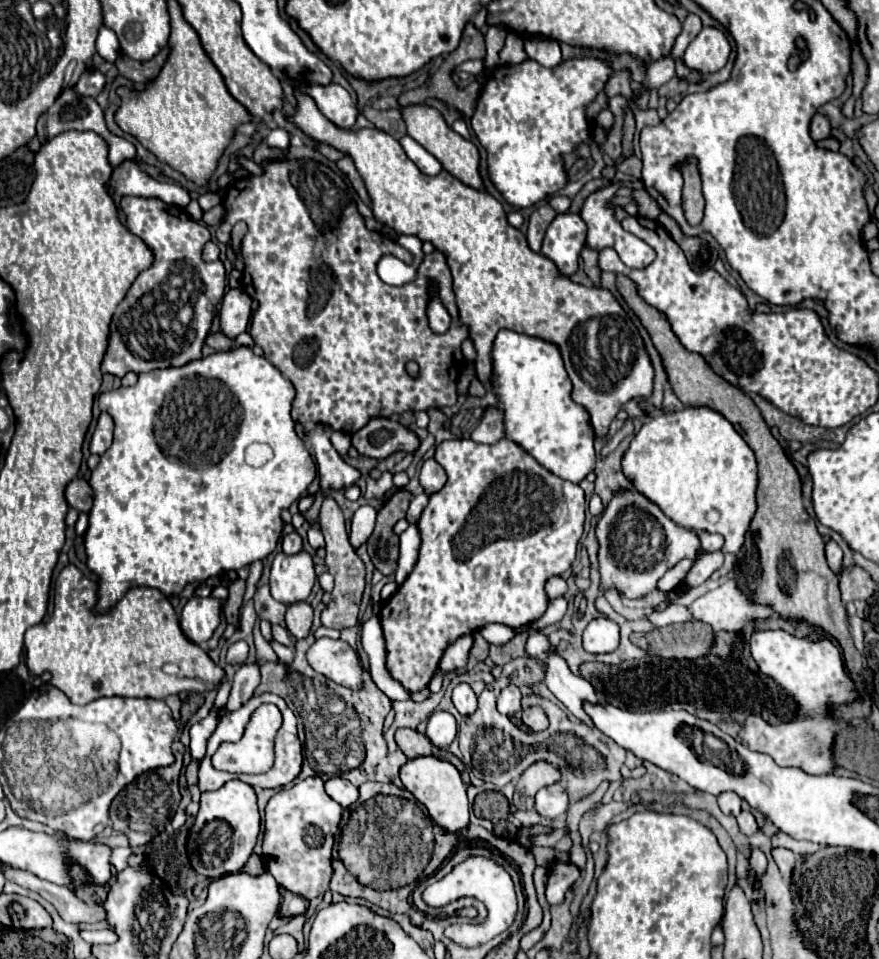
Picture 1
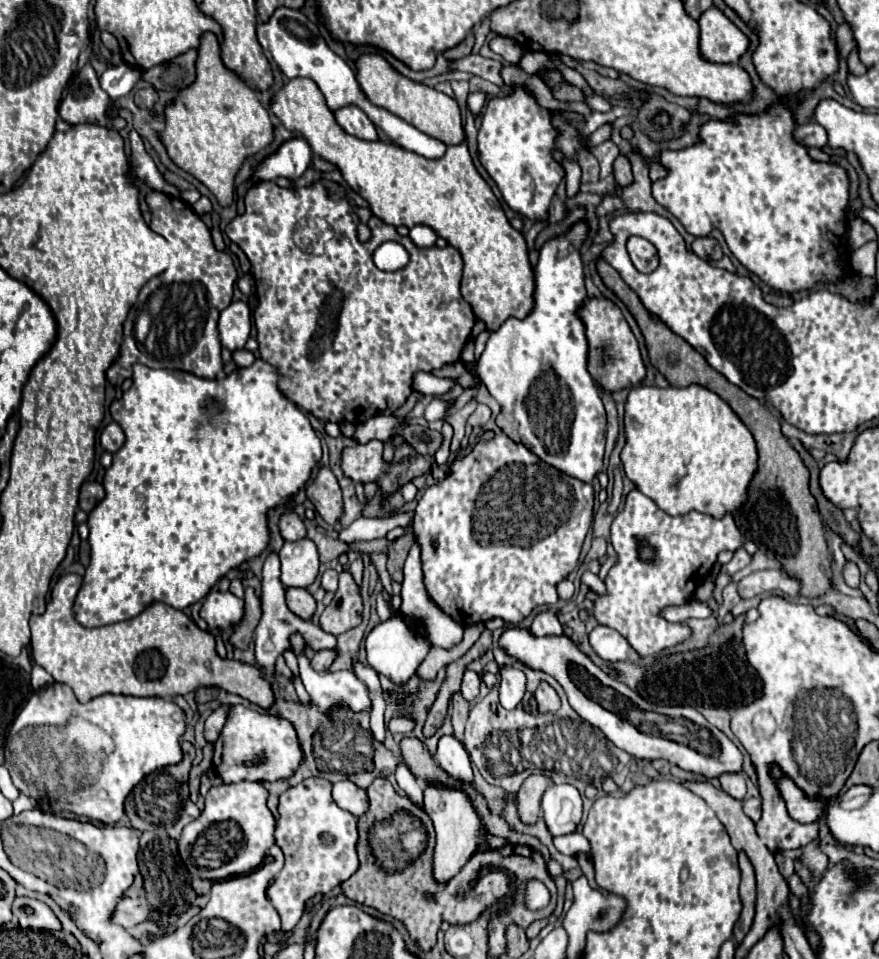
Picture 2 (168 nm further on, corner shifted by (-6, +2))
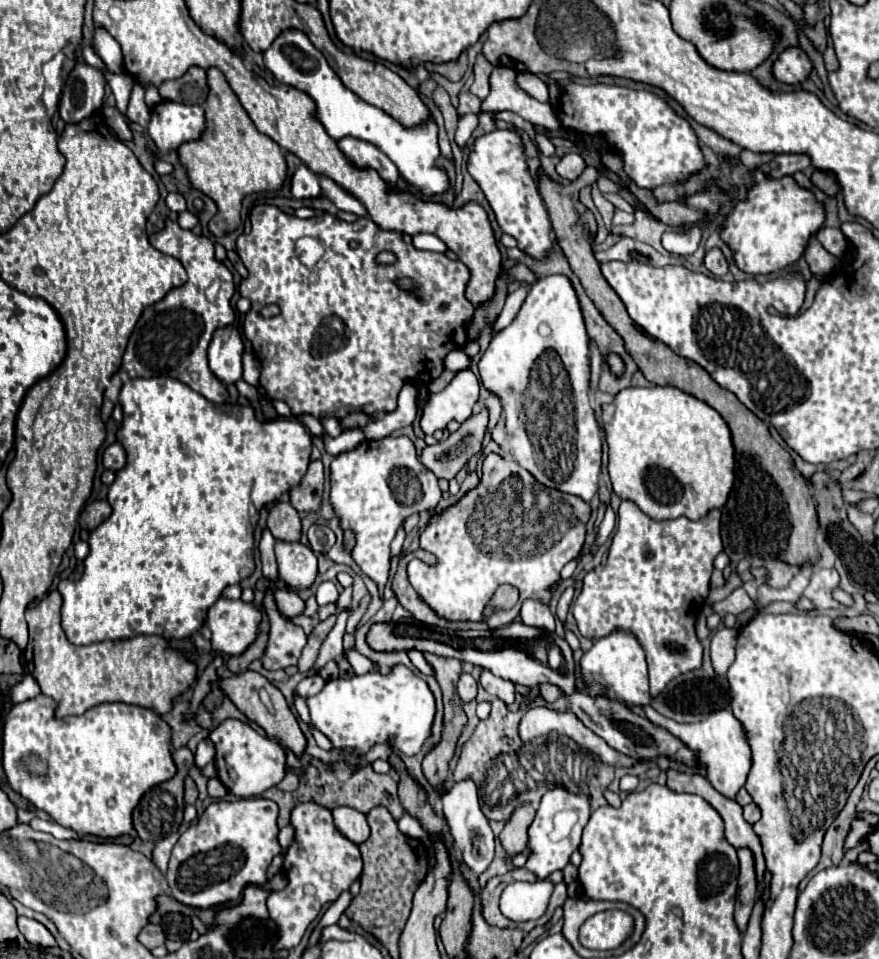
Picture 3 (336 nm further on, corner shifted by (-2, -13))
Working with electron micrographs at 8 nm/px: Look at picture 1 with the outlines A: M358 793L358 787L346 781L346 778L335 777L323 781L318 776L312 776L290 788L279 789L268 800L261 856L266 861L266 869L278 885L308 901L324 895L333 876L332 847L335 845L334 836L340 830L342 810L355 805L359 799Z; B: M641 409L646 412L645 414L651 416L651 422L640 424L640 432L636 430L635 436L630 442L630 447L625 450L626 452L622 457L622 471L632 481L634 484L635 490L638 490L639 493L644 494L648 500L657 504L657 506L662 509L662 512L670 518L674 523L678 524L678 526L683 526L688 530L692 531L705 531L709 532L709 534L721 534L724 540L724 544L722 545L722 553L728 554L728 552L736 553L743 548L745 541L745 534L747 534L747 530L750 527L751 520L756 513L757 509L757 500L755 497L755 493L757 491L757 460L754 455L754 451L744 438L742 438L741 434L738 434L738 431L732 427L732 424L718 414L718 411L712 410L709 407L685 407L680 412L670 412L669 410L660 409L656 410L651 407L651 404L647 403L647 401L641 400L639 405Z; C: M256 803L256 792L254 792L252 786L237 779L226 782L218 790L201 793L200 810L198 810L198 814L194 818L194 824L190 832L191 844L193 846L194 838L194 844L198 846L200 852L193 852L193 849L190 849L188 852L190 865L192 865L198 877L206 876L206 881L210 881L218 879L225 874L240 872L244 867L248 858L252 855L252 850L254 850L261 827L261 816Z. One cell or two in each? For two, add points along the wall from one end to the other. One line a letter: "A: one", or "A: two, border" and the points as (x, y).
A: two, border (325, 781), (324, 790), (343, 808)
B: one
C: one

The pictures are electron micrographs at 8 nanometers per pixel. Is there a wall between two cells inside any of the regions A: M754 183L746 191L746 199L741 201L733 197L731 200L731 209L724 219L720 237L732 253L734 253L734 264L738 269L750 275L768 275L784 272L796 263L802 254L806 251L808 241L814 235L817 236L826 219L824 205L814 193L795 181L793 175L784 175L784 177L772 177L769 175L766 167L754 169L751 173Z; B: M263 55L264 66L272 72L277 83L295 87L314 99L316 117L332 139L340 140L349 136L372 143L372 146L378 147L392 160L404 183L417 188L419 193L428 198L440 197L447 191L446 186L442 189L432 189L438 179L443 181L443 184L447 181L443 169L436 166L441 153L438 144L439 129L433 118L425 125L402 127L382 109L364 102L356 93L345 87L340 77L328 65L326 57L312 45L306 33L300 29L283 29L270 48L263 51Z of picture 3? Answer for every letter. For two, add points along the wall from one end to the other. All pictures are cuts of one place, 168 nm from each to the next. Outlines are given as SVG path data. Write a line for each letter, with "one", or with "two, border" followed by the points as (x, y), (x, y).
A: one
B: one

